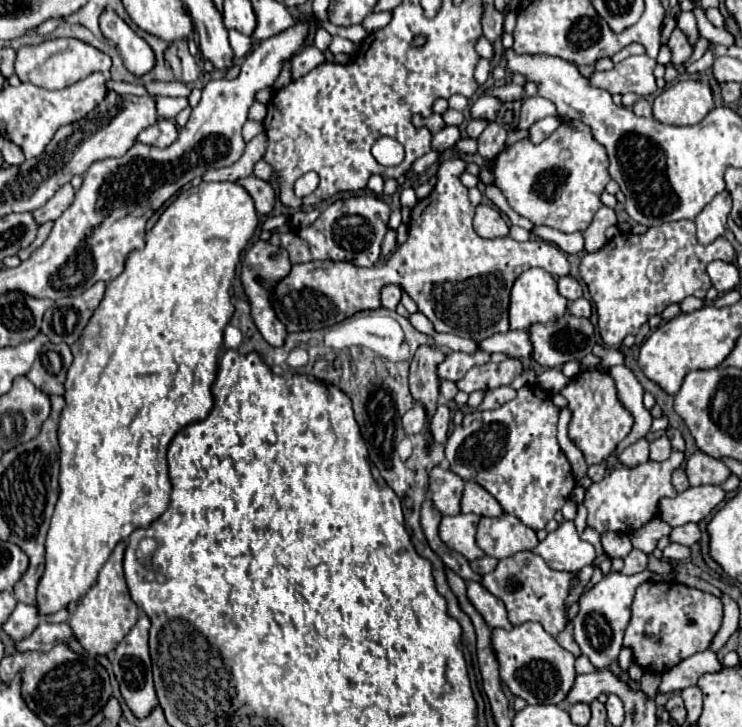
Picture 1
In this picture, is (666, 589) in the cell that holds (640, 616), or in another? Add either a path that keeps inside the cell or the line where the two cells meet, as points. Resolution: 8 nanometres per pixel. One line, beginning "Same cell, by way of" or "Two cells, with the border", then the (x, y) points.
Same cell, by way of (647, 599)

